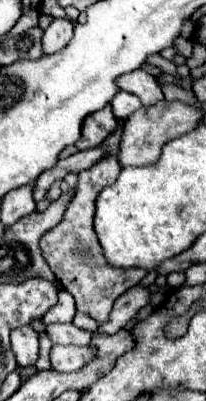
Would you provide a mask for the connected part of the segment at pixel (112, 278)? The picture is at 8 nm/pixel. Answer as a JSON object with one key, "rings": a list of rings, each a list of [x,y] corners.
{"rings":[[[120,122],[116,126],[116,130],[100,144],[100,148],[106,150],[106,156],[100,158],[92,168],[82,170],[78,174],[78,186],[76,192],[64,212],[64,218],[58,226],[54,226],[52,230],[48,230],[42,240],[40,240],[40,248],[42,248],[42,256],[46,258],[50,270],[56,274],[56,278],[60,280],[62,288],[68,290],[74,300],[76,300],[76,308],[84,314],[88,314],[90,318],[94,318],[96,322],[106,322],[108,314],[112,310],[114,300],[124,294],[128,288],[136,286],[148,272],[142,268],[112,268],[110,264],[106,264],[104,256],[102,256],[102,248],[98,244],[98,238],[94,234],[92,228],[92,220],[94,220],[94,200],[98,196],[98,192],[104,186],[114,184],[114,180],[118,178],[122,166],[118,164],[118,152],[120,152],[120,136],[122,136],[124,124]]]}

